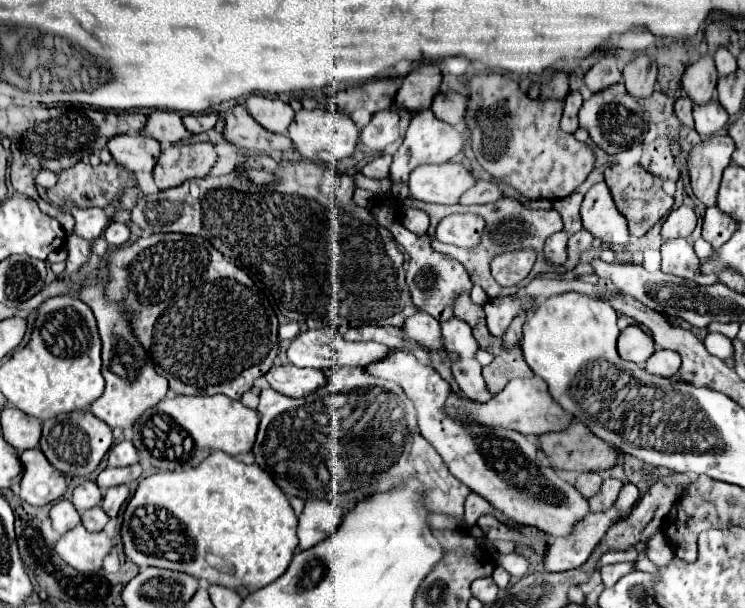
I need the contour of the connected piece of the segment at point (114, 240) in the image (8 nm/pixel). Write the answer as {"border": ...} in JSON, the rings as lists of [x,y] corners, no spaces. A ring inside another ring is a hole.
{"border":[[[112,222],[106,232],[104,232],[104,238],[108,242],[108,246],[122,246],[128,238],[130,238],[130,230],[126,224],[120,224],[120,222]]]}

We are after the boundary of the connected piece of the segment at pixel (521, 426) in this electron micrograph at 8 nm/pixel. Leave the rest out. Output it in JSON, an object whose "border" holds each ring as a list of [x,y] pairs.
{"border":[[[532,376],[532,380],[522,380],[516,378],[512,380],[512,384],[508,384],[498,396],[494,396],[494,400],[490,400],[488,404],[474,404],[470,400],[464,400],[456,394],[452,394],[448,398],[448,414],[454,418],[474,418],[480,424],[488,424],[488,426],[502,426],[508,430],[516,430],[522,434],[546,434],[546,432],[562,432],[568,428],[568,424],[572,424],[574,416],[568,414],[564,408],[560,408],[560,404],[550,396],[544,380],[540,380],[538,376]]]}

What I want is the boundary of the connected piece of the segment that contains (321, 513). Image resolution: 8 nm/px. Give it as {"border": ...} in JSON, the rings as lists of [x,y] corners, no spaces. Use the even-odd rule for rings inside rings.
{"border":[[[306,500],[304,510],[298,518],[298,548],[312,548],[314,544],[318,544],[318,540],[330,536],[336,530],[336,524],[340,524],[342,514],[344,510],[328,500]]]}

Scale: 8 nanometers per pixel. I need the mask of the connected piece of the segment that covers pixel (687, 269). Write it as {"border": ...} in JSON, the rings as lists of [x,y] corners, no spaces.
{"border":[[[684,238],[666,240],[662,244],[662,272],[692,280],[699,285],[713,285],[719,282],[715,274],[700,272],[700,260],[692,244]]]}

